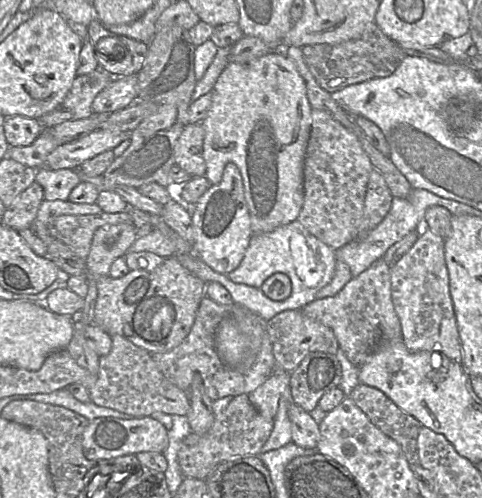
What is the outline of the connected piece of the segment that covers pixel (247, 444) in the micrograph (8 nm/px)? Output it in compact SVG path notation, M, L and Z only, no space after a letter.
M249 395L232 398L229 405L215 416L212 427L205 434L191 432L183 441L178 452L178 463L185 478L205 480L220 463L246 456L259 456L262 447L271 435L274 419L259 413L252 405Z

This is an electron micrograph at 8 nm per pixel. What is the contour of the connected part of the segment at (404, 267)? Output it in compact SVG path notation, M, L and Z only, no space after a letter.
M421 228L415 244L391 265L391 296L400 320L401 340L412 352L439 352L462 363L462 347L449 289L444 238Z

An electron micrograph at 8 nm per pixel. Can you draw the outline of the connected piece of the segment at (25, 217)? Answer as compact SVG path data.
M35 181L5 208L1 223L17 231L30 228L43 200L43 187Z

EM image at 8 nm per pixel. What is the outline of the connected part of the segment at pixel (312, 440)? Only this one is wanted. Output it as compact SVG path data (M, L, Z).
M291 403L287 410L291 422L292 442L306 449L316 449L320 439L320 425L310 413L295 403Z

